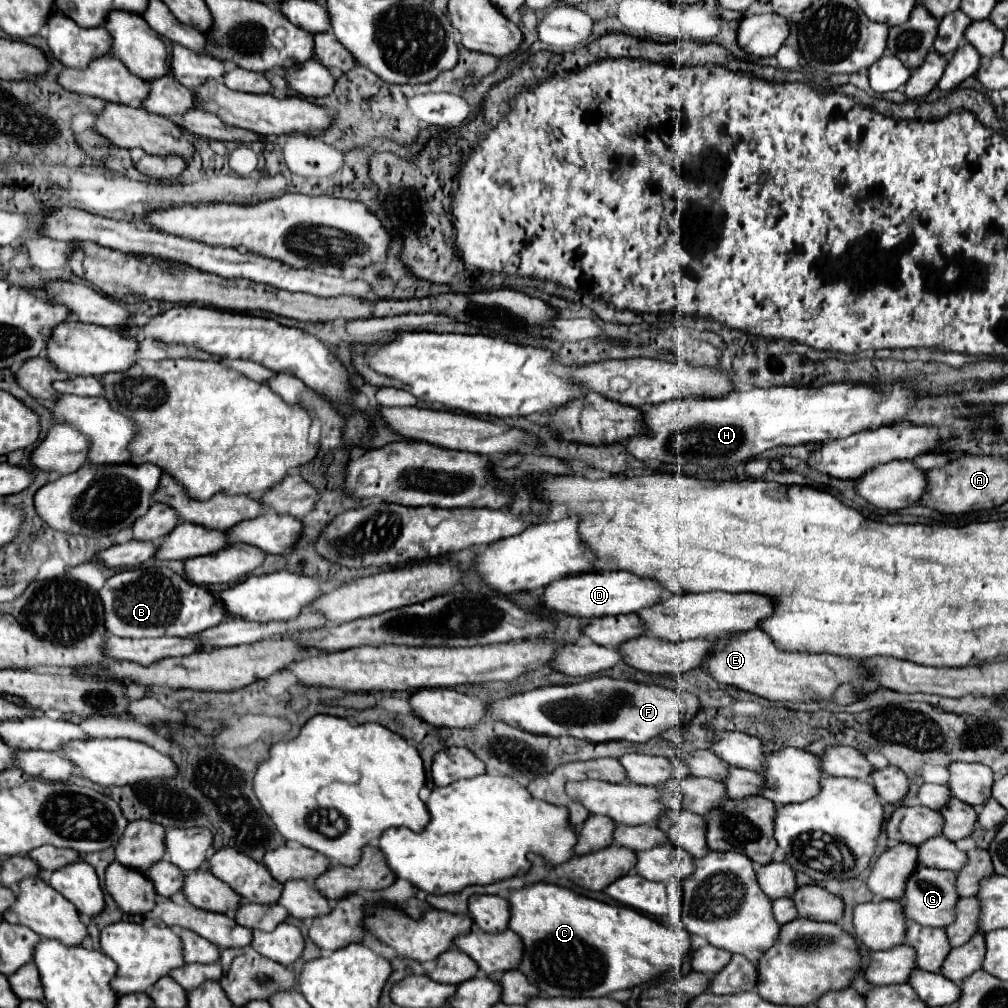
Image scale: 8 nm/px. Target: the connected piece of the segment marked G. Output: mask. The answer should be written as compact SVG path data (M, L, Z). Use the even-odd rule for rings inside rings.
M920 866L908 880L906 886L906 896L904 896L904 914L908 920L914 920L922 926L942 926L952 924L954 916L954 906L958 900L956 892L956 874L950 870L938 870L938 868L928 868Z

